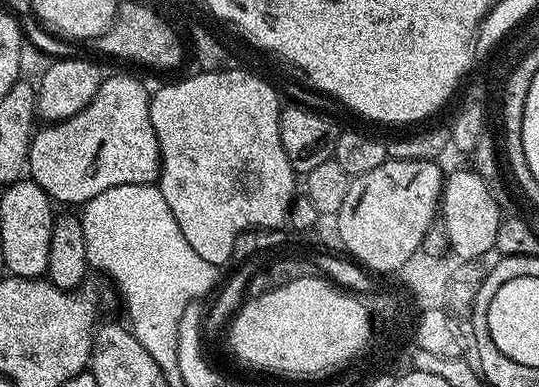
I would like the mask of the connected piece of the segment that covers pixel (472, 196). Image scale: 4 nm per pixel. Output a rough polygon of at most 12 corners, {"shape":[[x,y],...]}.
{"shape":[[468,167],[445,176],[438,217],[451,252],[496,247],[502,212]]}

